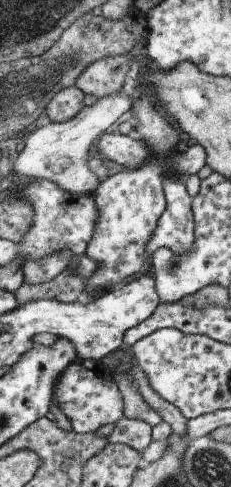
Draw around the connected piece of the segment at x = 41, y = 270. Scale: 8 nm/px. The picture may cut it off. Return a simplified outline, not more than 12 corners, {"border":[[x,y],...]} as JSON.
{"border":[[71,252],[22,264],[28,285],[51,282],[67,268]]}

